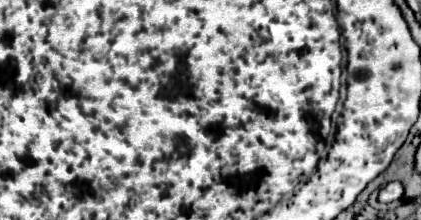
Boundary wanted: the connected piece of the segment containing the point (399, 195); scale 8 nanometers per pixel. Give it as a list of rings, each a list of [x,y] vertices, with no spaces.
[[[391,181],[379,191],[378,200],[381,203],[391,203],[391,201],[399,201],[399,199],[403,199],[403,183],[399,183],[399,181]]]

